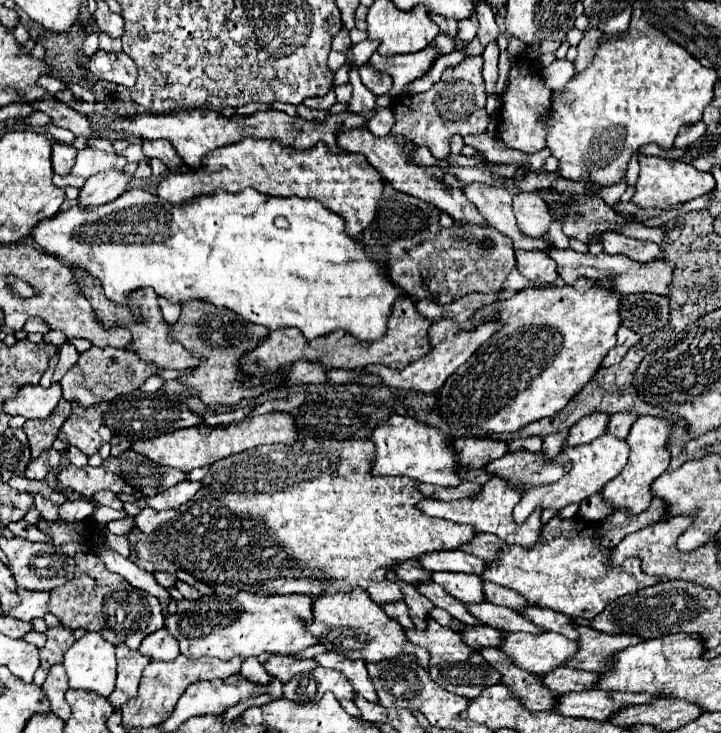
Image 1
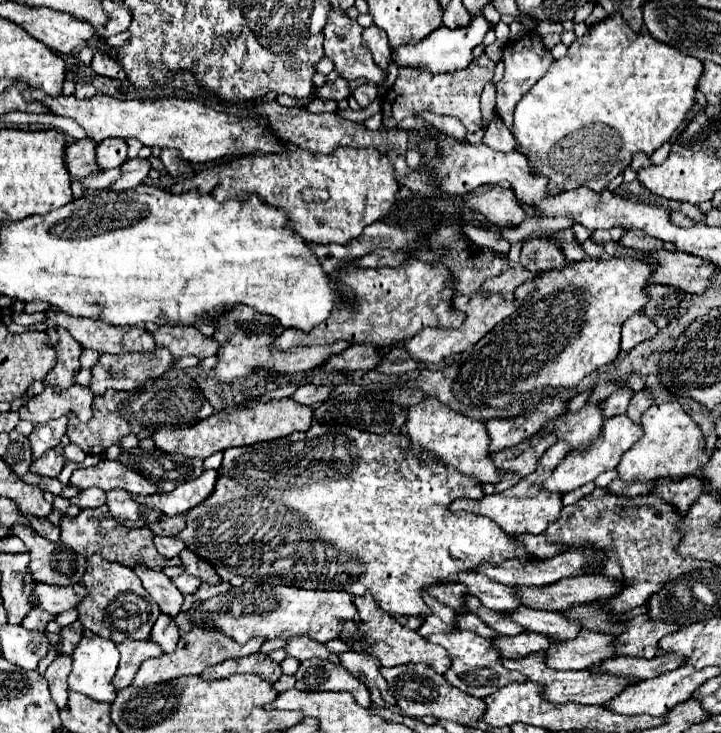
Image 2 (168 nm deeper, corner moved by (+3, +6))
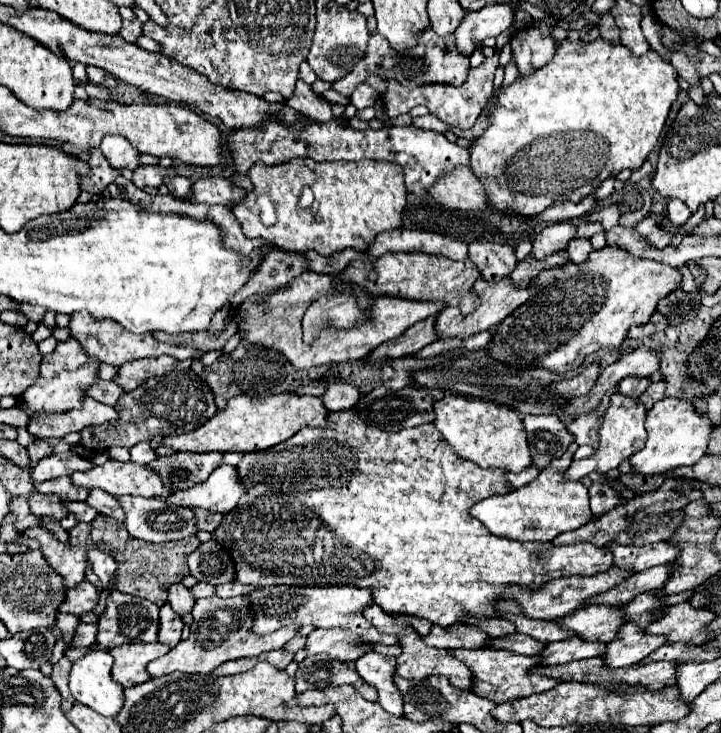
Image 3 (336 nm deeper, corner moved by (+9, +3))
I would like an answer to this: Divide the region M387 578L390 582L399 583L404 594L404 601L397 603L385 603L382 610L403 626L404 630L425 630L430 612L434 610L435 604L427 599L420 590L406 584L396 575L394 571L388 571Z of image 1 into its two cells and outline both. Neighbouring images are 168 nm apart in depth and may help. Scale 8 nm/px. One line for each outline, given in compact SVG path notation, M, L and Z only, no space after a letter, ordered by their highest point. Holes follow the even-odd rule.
M388 571L387 578L390 582L399 583L404 594L404 602L407 604L409 616L411 616L416 630L425 630L427 627L427 620L430 619L430 612L434 610L435 604L427 599L420 590L406 584L396 575L394 571Z
M404 601L397 603L385 603L382 605L382 610L396 620L403 626L404 630L412 630L415 629L414 623L412 622L411 616L409 616L409 610L407 604Z

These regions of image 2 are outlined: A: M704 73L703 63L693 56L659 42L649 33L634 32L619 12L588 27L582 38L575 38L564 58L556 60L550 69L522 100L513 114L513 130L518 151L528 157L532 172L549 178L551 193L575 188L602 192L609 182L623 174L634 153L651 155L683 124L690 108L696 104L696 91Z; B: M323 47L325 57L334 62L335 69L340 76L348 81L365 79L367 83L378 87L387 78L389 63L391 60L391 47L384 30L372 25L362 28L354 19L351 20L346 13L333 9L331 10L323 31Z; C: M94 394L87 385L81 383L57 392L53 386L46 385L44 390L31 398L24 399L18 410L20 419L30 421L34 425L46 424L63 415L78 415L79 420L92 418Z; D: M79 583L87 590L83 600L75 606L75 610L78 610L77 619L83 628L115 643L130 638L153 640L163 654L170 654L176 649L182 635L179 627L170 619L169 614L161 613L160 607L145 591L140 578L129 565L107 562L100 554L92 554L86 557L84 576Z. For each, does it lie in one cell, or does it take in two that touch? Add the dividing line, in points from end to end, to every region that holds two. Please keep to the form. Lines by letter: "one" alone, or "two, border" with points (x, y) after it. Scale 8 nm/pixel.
A: one
B: two, border (363, 28), (360, 35), (362, 44), (373, 60), (386, 73)
C: one
D: two, border (161, 613), (152, 624), (149, 638)

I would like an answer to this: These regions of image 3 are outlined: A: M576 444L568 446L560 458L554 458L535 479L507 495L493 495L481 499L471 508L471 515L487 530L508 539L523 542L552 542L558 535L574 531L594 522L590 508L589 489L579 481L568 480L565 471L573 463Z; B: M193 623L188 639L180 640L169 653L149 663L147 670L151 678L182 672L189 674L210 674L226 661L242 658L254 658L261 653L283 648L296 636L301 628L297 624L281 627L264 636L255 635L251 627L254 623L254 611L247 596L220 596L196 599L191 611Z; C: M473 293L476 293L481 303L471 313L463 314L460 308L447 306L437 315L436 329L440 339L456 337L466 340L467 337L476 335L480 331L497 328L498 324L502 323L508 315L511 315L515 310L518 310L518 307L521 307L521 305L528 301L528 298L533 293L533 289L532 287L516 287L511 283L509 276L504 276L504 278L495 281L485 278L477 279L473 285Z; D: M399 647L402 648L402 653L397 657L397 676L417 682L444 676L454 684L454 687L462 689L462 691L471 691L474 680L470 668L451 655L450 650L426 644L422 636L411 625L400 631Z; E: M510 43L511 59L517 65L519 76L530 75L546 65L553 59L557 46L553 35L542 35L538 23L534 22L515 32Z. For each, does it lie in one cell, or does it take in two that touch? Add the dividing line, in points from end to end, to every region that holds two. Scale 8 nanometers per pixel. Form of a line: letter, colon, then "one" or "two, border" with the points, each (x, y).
A: one
B: one
C: one
D: one
E: one

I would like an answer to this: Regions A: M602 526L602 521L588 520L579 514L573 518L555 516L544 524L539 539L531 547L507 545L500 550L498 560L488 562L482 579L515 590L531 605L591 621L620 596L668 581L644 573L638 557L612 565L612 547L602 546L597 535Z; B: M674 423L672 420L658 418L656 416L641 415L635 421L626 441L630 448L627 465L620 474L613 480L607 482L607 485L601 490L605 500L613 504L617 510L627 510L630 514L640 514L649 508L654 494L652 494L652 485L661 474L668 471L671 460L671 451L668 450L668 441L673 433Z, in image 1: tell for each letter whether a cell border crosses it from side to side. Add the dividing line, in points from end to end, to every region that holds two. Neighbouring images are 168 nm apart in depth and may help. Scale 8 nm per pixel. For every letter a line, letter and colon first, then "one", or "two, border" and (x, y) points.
A: one
B: one

